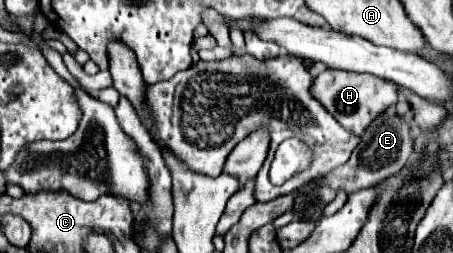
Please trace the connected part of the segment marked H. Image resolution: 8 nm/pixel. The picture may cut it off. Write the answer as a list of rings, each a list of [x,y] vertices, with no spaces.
[[[325,69],[321,75],[317,75],[311,93],[347,131],[355,135],[361,135],[373,119],[377,119],[389,105],[397,103],[395,83],[373,77],[369,73],[349,73],[341,69]]]

